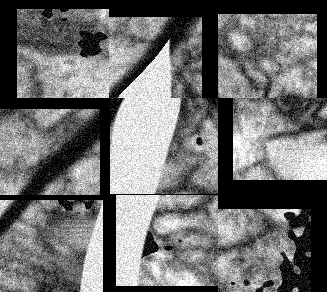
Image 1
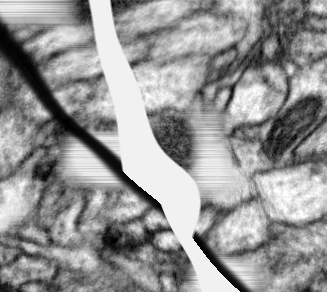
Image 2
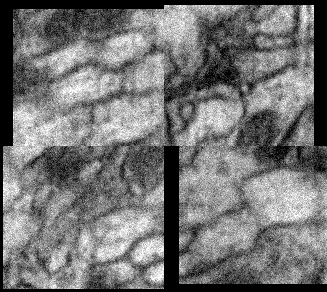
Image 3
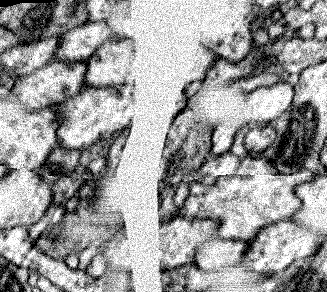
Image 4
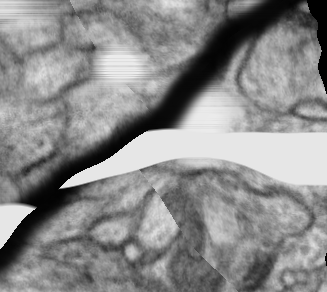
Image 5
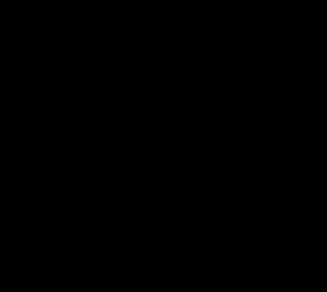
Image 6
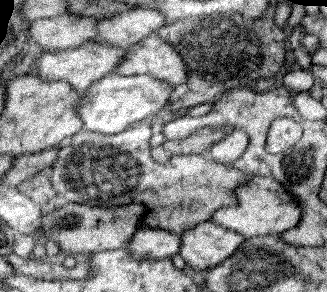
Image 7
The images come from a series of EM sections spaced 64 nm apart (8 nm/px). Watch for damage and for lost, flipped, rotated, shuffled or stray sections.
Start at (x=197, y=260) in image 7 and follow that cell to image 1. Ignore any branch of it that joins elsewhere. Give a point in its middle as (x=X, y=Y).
(x=235, y=222)

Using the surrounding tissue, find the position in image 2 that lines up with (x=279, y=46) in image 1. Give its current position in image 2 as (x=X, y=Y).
(x=302, y=48)

